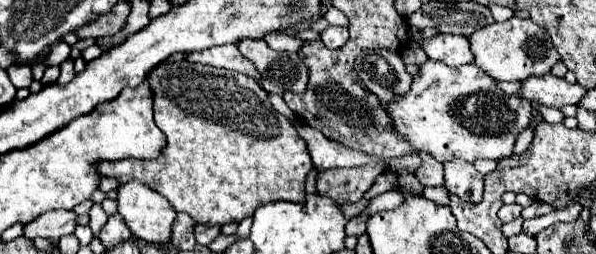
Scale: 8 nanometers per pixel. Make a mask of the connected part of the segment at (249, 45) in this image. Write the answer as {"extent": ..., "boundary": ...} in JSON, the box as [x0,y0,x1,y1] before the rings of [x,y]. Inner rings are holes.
{"extent":[238,39,308,95],"boundary":[[[244,39],[240,41],[238,49],[256,65],[262,75],[262,89],[268,93],[282,95],[286,91],[300,93],[306,89],[308,69],[296,53],[272,51],[262,39]]]}

